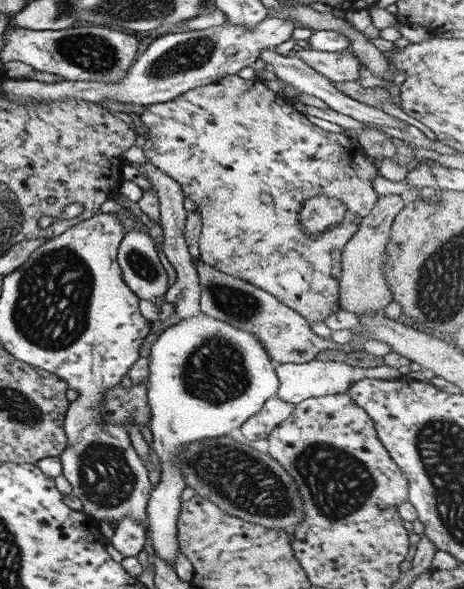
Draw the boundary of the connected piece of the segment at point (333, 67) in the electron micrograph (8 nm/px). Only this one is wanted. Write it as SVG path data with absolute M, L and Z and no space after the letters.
M299 44L291 53L332 83L358 80L359 62L348 50L319 52Z

